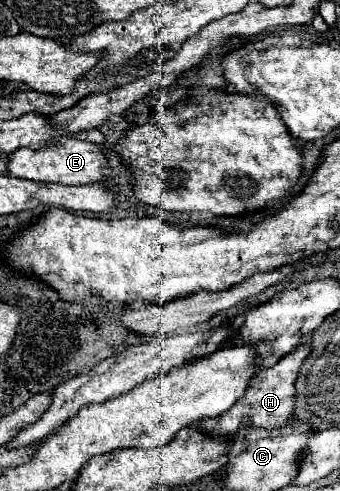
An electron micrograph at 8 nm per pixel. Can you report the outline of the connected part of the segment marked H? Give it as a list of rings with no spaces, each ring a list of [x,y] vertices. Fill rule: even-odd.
[[[302,344],[296,350],[288,352],[284,358],[280,358],[272,368],[260,370],[252,378],[246,394],[230,410],[226,410],[222,416],[216,416],[212,420],[202,420],[200,428],[210,436],[214,434],[214,436],[228,438],[228,436],[238,434],[238,430],[242,430],[242,428],[252,428],[254,426],[254,428],[272,430],[272,428],[284,426],[288,422],[290,414],[292,414],[292,408],[294,408],[294,398],[292,398],[294,396],[294,380],[296,380],[300,364],[308,356],[308,352],[310,352],[310,344]],[[238,422],[242,426],[238,426]]]

